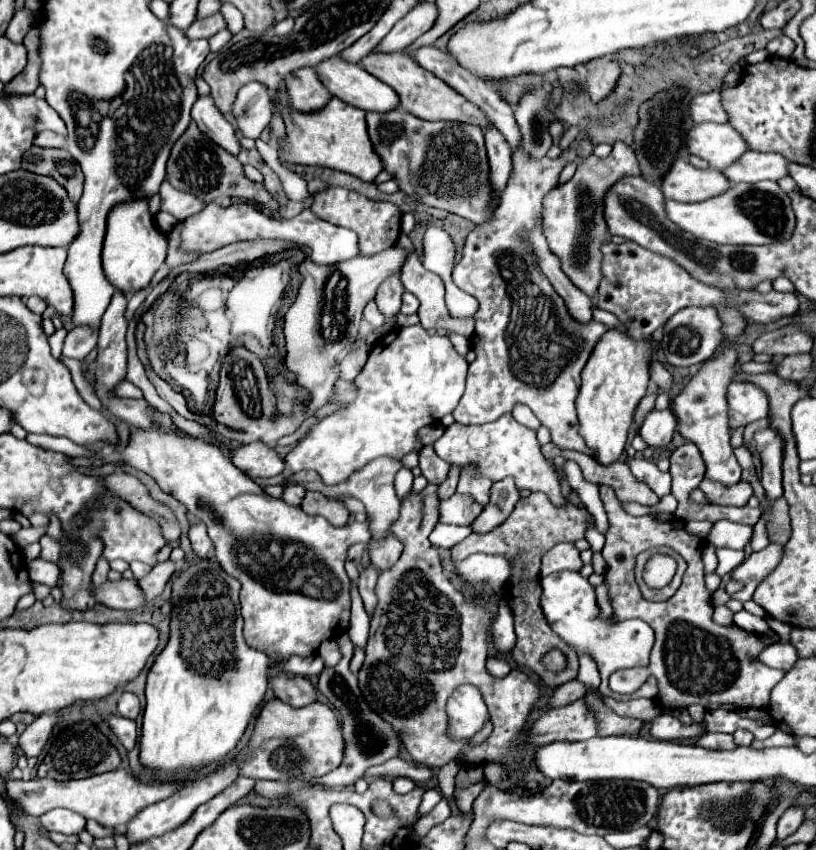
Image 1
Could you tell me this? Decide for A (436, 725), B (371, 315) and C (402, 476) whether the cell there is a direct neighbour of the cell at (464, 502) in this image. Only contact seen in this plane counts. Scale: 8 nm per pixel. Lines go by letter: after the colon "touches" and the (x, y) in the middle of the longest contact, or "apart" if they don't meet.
A: touches (437, 511)
B: apart
C: apart

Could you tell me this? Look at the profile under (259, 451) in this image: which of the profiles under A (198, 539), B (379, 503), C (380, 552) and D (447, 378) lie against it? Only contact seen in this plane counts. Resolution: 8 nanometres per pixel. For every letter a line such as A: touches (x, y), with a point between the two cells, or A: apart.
A: apart
B: apart
C: apart
D: touches (284, 460)

